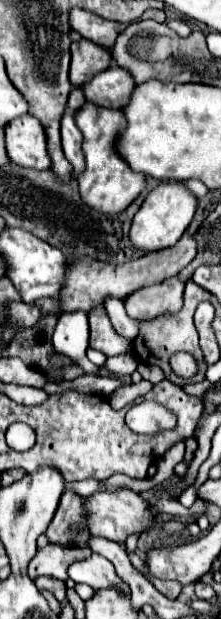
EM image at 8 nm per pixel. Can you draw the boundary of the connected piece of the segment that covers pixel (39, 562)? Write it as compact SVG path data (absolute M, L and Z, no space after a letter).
M46 544L44 548L40 548L34 556L34 560L30 562L30 578L34 580L36 576L42 574L50 574L54 578L66 580L68 574L68 566L74 560L82 560L88 558L92 554L92 550L88 548L66 548L66 546L58 546L58 544Z

